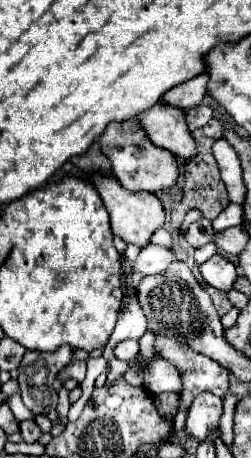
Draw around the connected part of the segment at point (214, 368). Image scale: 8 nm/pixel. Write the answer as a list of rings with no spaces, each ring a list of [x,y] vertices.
[[[156,335],[154,351],[158,357],[170,361],[182,375],[182,393],[178,395],[180,409],[188,409],[192,399],[206,391],[218,397],[226,395],[230,371],[210,357],[194,353],[188,349],[188,345],[182,345],[176,339],[164,335]]]

